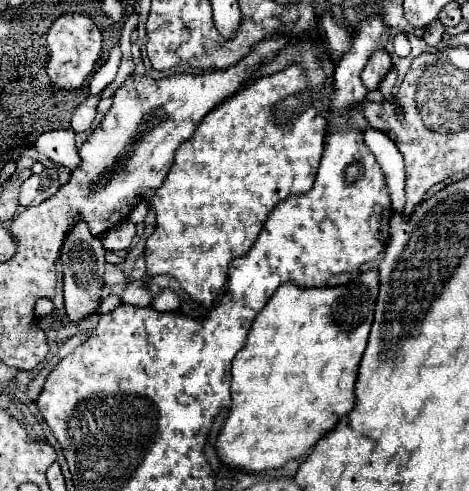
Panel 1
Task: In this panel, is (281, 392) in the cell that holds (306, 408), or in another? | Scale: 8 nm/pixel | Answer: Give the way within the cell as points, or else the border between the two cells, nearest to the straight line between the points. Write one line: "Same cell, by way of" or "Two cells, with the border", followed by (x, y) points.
Same cell, by way of (294, 398)

